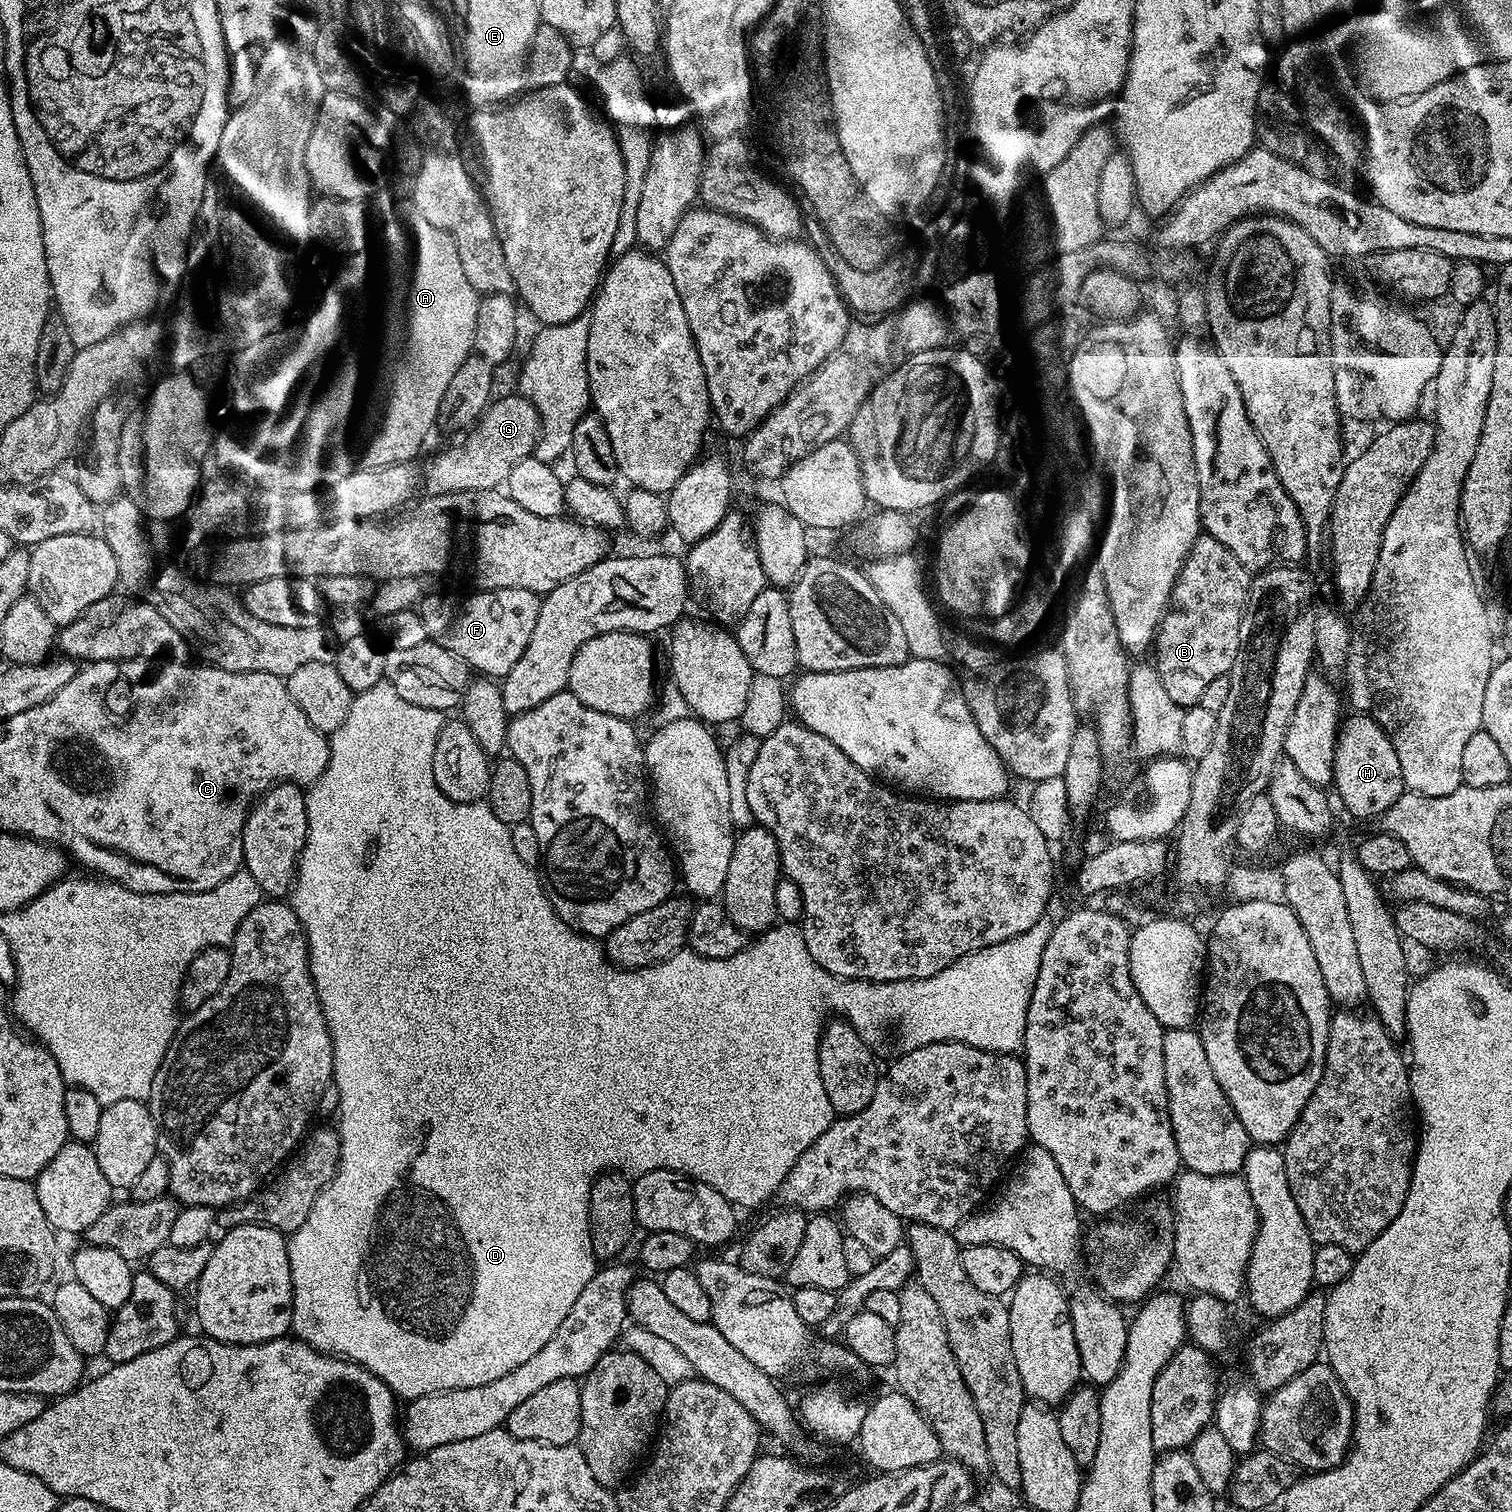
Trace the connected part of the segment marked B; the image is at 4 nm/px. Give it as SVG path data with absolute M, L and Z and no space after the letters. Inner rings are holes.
M1207 534L1198 537L1178 574L1171 607L1160 620L1154 641L1157 673L1170 698L1183 709L1199 705L1207 684L1231 673L1240 649L1240 627L1251 586L1248 568L1218 538Z

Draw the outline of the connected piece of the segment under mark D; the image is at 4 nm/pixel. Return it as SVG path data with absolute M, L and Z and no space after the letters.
M382 679L382 680L380 680L380 681L379 681L379 682L378 682L378 686L370 686L370 690L366 690L366 691L365 691L365 692L357 692L357 693L355 693L355 695L353 695L353 698L352 698L352 705L351 705L351 706L350 706L350 714L349 714L349 715L348 715L348 717L347 717L347 718L346 718L346 722L342 722L342 726L338 726L338 730L334 730L334 731L333 731L333 732L331 732L331 734L330 734L330 739L329 739L329 742L328 742L328 749L329 749L329 750L330 750L330 758L329 758L329 759L328 759L328 765L327 765L327 766L326 766L326 770L325 770L325 771L324 771L324 773L322 773L322 774L321 774L321 776L320 776L320 777L319 777L319 778L318 778L318 779L316 779L316 782L315 782L315 784L313 784L313 785L311 785L311 787L309 787L309 788L308 788L308 789L307 789L307 792L306 792L306 818L307 818L307 819L308 819L308 837L307 837L307 838L306 838L306 842L305 842L305 843L304 843L304 849L303 849L303 850L302 850L302 854L301 854L301 855L300 855L300 860L299 860L299 862L298 862L298 863L297 863L297 864L296 864L296 878L295 878L295 881L294 881L294 883L293 883L293 885L292 885L292 887L291 887L291 889L290 889L290 903L291 903L291 906L292 906L292 909L293 909L293 910L294 910L294 914L295 914L295 915L296 915L296 916L297 916L297 917L298 917L298 918L299 918L299 919L300 919L300 921L301 921L301 922L302 922L302 926L303 926L303 927L304 927L304 933L305 933L305 934L306 934L306 935L307 935L307 936L308 936L308 968L309 968L309 970L310 970L310 971L311 971L311 972L312 972L312 981L313 981L313 982L314 982L314 986L315 986L315 987L316 987L316 993L317 993L317 994L318 994L318 998L319 998L319 999L320 999L320 1005L321 1005L321 1006L322 1006L322 1010L323 1010L323 1011L324 1011L324 1017L325 1017L325 1018L326 1018L326 1022L327 1022L327 1023L328 1023L328 1029L329 1029L329 1030L330 1030L330 1038L331 1038L331 1039L332 1039L332 1049L333 1049L333 1050L334 1050L334 1066L333 1066L333 1067L332 1067L332 1084L333 1084L333 1085L334 1085L334 1092L335 1092L335 1088L336 1088L336 1092L337 1092L337 1096L336 1096L336 1100L337 1100L337 1104L336 1104L336 1108L337 1108L337 1110L338 1110L338 1111L340 1111L340 1124L339 1124L339 1123L338 1123L338 1131L339 1131L339 1133L340 1133L340 1162L339 1162L339 1164L337 1164L337 1165L336 1165L336 1173L335 1173L335 1174L334 1174L334 1178L333 1178L333 1179L332 1179L332 1181L331 1181L331 1182L330 1182L330 1183L328 1183L328 1185L327 1185L327 1186L326 1186L326 1187L324 1187L324 1188L323 1188L323 1190L322 1190L322 1191L320 1191L320 1193L319 1193L319 1194L318 1194L318 1198L317 1198L317 1199L316 1199L316 1201L315 1201L315 1202L314 1202L314 1206L310 1206L310 1218L306 1218L306 1222L302 1222L302 1226L298 1226L298 1230L297 1230L297 1231L296 1231L296 1232L293 1232L293 1233L291 1233L291 1235L289 1235L289 1236L288 1236L288 1237L287 1237L287 1241L288 1241L288 1257L289 1257L289 1258L290 1258L290 1278L291 1278L291 1279L292 1279L292 1327L291 1327L291 1331L292 1331L292 1332L293 1332L293 1333L294 1333L294 1336L295 1336L295 1339L298 1339L298 1340L301 1340L301 1342L302 1342L302 1343L303 1343L303 1344L309 1344L309 1345L310 1345L310 1347L312 1347L312 1348L313 1348L313 1349L314 1349L314 1350L318 1350L318 1351L319 1351L319 1352L325 1352L325 1354L326 1354L326 1355L328 1355L328 1356L339 1356L339 1357L341 1357L341 1358L347 1358L347 1359L350 1359L350 1360L352 1360L352 1361L354 1361L354 1362L355 1362L355 1364L362 1364L362 1365L364 1365L364 1367L365 1367L365 1368L369 1368L369 1369L370 1369L370 1370L371 1370L371 1371L372 1371L372 1373L373 1373L373 1374L375 1374L375 1376L377 1376L377 1378L378 1378L378 1379L380 1379L380 1380L381 1380L381 1381L382 1381L382 1382L386 1382L386 1383L387 1383L387 1384L388 1384L388 1388L389 1388L389 1389L390 1389L390 1390L391 1390L391 1391L392 1391L392 1392L394 1392L394 1393L396 1393L396 1395L397 1395L397 1397L400 1397L400 1398L415 1398L415 1397L417 1397L417 1396L429 1396L429 1395L430 1395L430 1394L434 1394L434 1393L435 1393L435 1392L445 1392L445 1391L446 1391L446 1390L458 1390L458 1389L459 1389L459 1388L469 1388L469 1387L470 1387L470 1386L482 1386L482 1385L483 1385L483 1384L485 1384L485 1383L486 1383L486 1382L494 1382L494 1378L502 1378L502 1374L510 1374L510 1370L514 1370L514 1369L515 1369L515 1368L517 1368L517 1367L518 1367L518 1366L522 1366L522 1362L530 1362L530 1358L534 1358L534 1354L538 1354L538 1350L542 1350L542 1346L546 1346L546 1342L550 1342L550 1338L554 1338L554 1330L558 1330L558 1326L562 1326L562 1322L563 1322L563 1320L564 1320L564 1319L565 1319L565 1318L566 1318L566 1314L570 1314L570 1306L574 1306L574 1302L578 1302L578 1294L582 1294L582 1290L583 1290L583 1289L584 1289L584 1288L585 1288L585 1286L586 1286L586 1282L590 1282L590 1278L591 1278L591 1277L592 1277L592 1275L594 1275L594 1273L595 1273L595 1272L597 1272L597 1270L598 1270L598 1261L597 1261L597 1258L596 1258L596 1256L595 1256L595 1254L593 1254L593 1253L592 1253L592 1243L591 1243L591 1242L590 1242L590 1194L591 1194L591 1193L592 1193L592 1184L593 1184L593 1182L595 1182L595 1181L596 1181L596 1177L597 1177L597 1176L599 1176L599 1175L601 1175L601 1174L603 1174L603 1173L605 1173L605 1172L610 1172L610 1171L614 1171L614 1172L618 1172L618 1173L621 1173L621 1174L639 1174L639 1173L641 1173L641 1172L649 1172L649 1171L650 1171L650 1170L670 1170L670 1171L671 1171L671 1172L680 1172L680 1173L681 1173L681 1174L682 1174L682 1175L684 1175L684 1176L689 1176L689 1178L691 1178L691 1179L692 1179L692 1180L697 1180L697 1181L698 1181L698 1182L706 1182L706 1183L707 1183L707 1184L708 1184L708 1185L710 1185L710 1187L711 1187L711 1188L713 1188L713 1189L714 1189L714 1190L718 1190L718 1191L719 1191L719 1192L723 1192L723 1193L724 1193L724 1196L725 1196L725 1197L726 1197L726 1198L727 1198L727 1200L728 1200L728 1201L729 1201L729 1202L731 1202L731 1204L732 1204L732 1205L733 1205L733 1206L735 1206L735 1207L736 1207L736 1208L737 1208L737 1209L740 1209L740 1210L743 1210L743 1208L756 1208L756 1207L758 1207L758 1206L759 1206L759 1204L764 1204L764 1203L766 1203L766 1202L767 1202L767 1200L768 1200L768 1199L769 1199L769 1200L770 1200L770 1201L771 1201L771 1200L772 1200L772 1199L773 1199L773 1197L775 1197L775 1194L776 1194L776 1192L777 1192L777 1190L779 1190L779 1188L780 1188L780 1187L781 1187L781 1186L782 1186L782 1182L783 1182L783 1181L784 1181L784 1179L785 1179L785 1178L786 1178L786 1174L790 1174L790 1166L794 1166L794 1162L798 1162L798 1158L802 1158L802 1150L806 1150L806 1146L810 1146L810 1145L811 1145L811 1144L812 1144L812 1143L813 1143L813 1142L814 1142L814 1138L818 1138L818 1137L820 1137L820 1136L821 1136L821 1135L822 1135L822 1133L823 1133L823 1132L825 1132L825 1131L826 1131L826 1130L827 1130L827 1128L828 1128L828 1127L830 1127L830 1126L831 1126L831 1125L832 1125L832 1121L833 1121L833 1119L834 1119L834 1113L833 1113L833 1111L832 1111L832 1107L831 1107L831 1106L830 1106L830 1098L826 1098L826 1089L825 1089L825 1088L824 1088L824 1087L823 1087L823 1086L822 1086L822 1074L821 1074L821 1073L820 1073L820 1063L819 1063L819 1062L818 1062L818 1046L819 1046L819 1045L820 1045L820 1036L821 1036L821 1035L822 1035L822 1033L824 1033L824 1029L825 1029L825 1027L826 1027L826 1021L827 1021L827 1020L828 1020L828 1019L829 1019L829 1017L831 1017L831 1016L833 1016L833 1017L836 1017L836 1018L843 1018L843 1019L845 1019L845 1020L847 1020L847 1021L848 1021L848 1023L849 1023L849 1024L851 1024L851 1025L852 1025L852 1027L853 1027L853 1028L855 1028L855 1029L856 1029L856 1031L857 1031L857 1032L859 1032L859 1033L860 1033L860 1036L861 1036L861 1038L862 1038L862 1039L864 1039L864 1040L867 1040L867 1041L868 1041L868 1043L869 1043L869 1045L872 1045L872 1046L877 1046L877 1045L876 1045L876 1044L880 1044L880 1043L882 1043L882 1042L883 1042L883 1040L884 1040L884 1032L888 1032L888 1031L892 1031L892 1032L896 1032L896 1040L897 1040L897 1042L898 1042L898 1043L900 1043L900 1044L901 1044L901 1046L902 1046L902 1047L901 1047L901 1049L903 1049L903 1051L904 1051L904 1052L909 1052L909 1051L910 1051L910 1050L914 1050L914 1049L915 1049L915 1048L921 1048L921 1047L922 1047L922 1046L926 1046L926 1045L927 1045L927 1044L937 1044L937 1043L938 1043L938 1042L962 1042L962 1043L963 1043L963 1044L969 1044L969 1045L970 1045L970 1046L974 1046L974 1047L975 1047L975 1048L977 1048L977 1049L978 1049L978 1050L990 1050L990 1051L991 1051L991 1052L1006 1052L1006 1053L1009 1053L1009 1054L1016 1054L1016 1053L1019 1053L1019 1052L1020 1052L1020 1051L1021 1051L1021 1049L1023 1049L1023 1046L1024 1046L1024 1031L1025 1031L1025 1030L1026 1030L1026 1014L1027 1014L1027 1013L1028 1013L1028 1007L1029 1007L1029 1006L1030 1006L1030 998L1031 998L1031 997L1032 997L1032 991L1033 991L1033 990L1034 990L1034 982L1035 982L1035 981L1036 981L1036 979L1037 979L1037 978L1038 978L1038 966L1042 966L1042 950L1046 950L1046 942L1050 942L1050 934L1051 934L1051 933L1052 933L1052 926L1053 926L1053 921L1052 921L1052 920L1051 920L1051 919L1048 919L1048 918L1045 918L1045 919L1042 919L1042 920L1039 920L1039 921L1038 921L1038 922L1034 922L1034 926L1030 926L1030 930L1026 930L1026 931L1025 931L1025 932L1023 932L1023 933L1022 933L1022 934L1018 934L1018 935L1017 935L1017 936L1015 936L1015 937L1014 937L1014 938L1006 938L1006 942L998 942L998 946L986 946L986 947L985 947L985 948L983 948L983 949L982 949L982 950L978 950L978 951L977 951L977 952L971 952L971 953L970 953L970 954L966 954L966 955L965 955L965 956L963 956L963 957L962 957L962 958L958 958L958 959L957 959L957 960L956 960L956 961L955 961L955 962L953 962L953 964L951 964L951 965L950 965L950 966L946 966L946 970L938 970L938 974L934 974L934 975L933 975L933 976L931 976L931 977L930 977L930 978L918 978L918 979L917 979L917 980L895 980L895 981L894 981L894 982L874 982L874 981L873 981L873 980L842 980L842 979L840 979L840 977L838 977L838 976L835 976L835 975L834 975L834 974L830 974L830 973L829 973L829 972L827 972L827 971L826 971L826 970L822 970L822 966L818 966L818 962L814 962L814 958L810 958L810 954L809 954L809 953L808 953L808 951L807 951L807 950L806 950L806 938L805 938L805 937L804 937L804 929L803 929L803 927L801 927L801 925L800 925L800 924L799 924L799 923L785 923L785 922L777 922L777 923L775 923L775 924L773 924L773 925L772 925L772 927L771 927L771 928L769 928L769 929L768 929L768 931L767 931L767 932L765 932L765 933L763 933L763 935L761 935L761 936L760 936L760 937L759 937L759 938L758 938L758 939L755 939L755 940L758 940L758 941L756 941L756 942L755 942L755 943L754 943L754 944L752 944L752 943L749 943L749 944L748 944L748 945L747 945L747 946L745 946L745 947L744 947L744 948L743 948L743 949L742 949L742 950L741 950L741 951L740 951L740 952L739 952L739 953L738 953L738 954L734 954L734 955L733 955L733 956L731 956L731 957L730 957L730 958L702 958L702 957L701 957L701 956L700 956L700 955L698 955L698 954L697 954L697 953L696 953L696 952L693 952L693 951L691 951L691 950L681 950L681 951L678 951L678 952L675 952L675 954L673 954L673 955L672 955L672 956L671 956L671 957L670 957L670 958L666 958L666 959L665 959L665 960L663 960L663 961L662 961L662 962L658 962L658 963L657 963L657 964L651 964L651 965L650 965L650 966L649 966L649 968L621 968L621 967L619 967L619 966L617 966L617 965L615 965L615 964L613 964L613 963L612 963L612 961L611 961L611 960L609 960L609 959L608 959L608 954L607 954L607 951L605 951L605 949L604 949L604 948L603 948L603 947L601 947L601 945L600 945L600 948L599 948L599 946L598 946L598 945L596 945L596 944L599 944L599 943L597 943L597 941L596 941L596 940L595 940L595 939L592 939L592 938L585 938L585 937L584 937L584 936L583 936L583 935L581 935L581 933L579 933L579 932L577 932L577 931L576 931L576 929L575 929L575 928L572 928L572 927L570 927L570 925L569 925L569 924L567 924L567 923L566 923L566 922L562 922L562 918L561 918L561 917L560 917L560 916L559 916L559 914L558 914L558 913L557 913L557 912L556 912L556 911L555 911L555 910L554 910L554 906L553 906L553 905L552 905L552 902L551 902L551 899L550 899L550 897L549 897L549 895L548 895L548 893L547 893L547 891L546 891L546 884L545 884L545 881L544 881L544 880L543 880L543 879L542 879L542 876L541 876L541 873L540 873L540 872L539 872L539 871L537 871L537 869L536 869L536 868L535 868L535 867L533 867L533 865L530 865L530 864L527 864L527 863L526 863L526 862L522 862L522 858L518 858L518 854L517 854L517 853L516 853L516 851L514 851L514 842L513 842L513 841L512 841L512 829L511 829L511 827L509 827L509 825L507 825L507 824L503 824L503 823L502 823L502 822L501 822L501 821L500 821L500 819L498 819L498 817L497 817L497 816L496 816L496 815L495 815L495 814L494 814L494 810L493 810L493 809L492 809L492 808L491 808L491 806L490 806L490 805L488 805L488 803L486 803L486 802L477 802L477 803L475 803L475 804L459 804L459 803L458 803L458 802L454 802L454 801L453 801L453 800L451 800L451 799L450 799L450 798L446 798L446 794L442 794L442 790L438 790L438 786L437 786L437 785L436 785L436 783L435 783L435 782L434 782L434 750L435 750L435 749L436 749L436 743L437 743L437 742L438 742L438 734L439 734L439 733L440 733L440 731L441 731L441 730L442 730L442 726L443 726L443 725L444 725L444 724L445 724L445 722L446 722L446 716L445 716L445 713L444 713L444 712L443 712L443 711L440 711L440 710L438 710L438 709L423 709L423 708L422 708L422 706L414 706L414 704L413 704L413 703L409 703L409 702L406 702L406 700L405 700L405 699L403 699L403 698L402 698L402 697L401 697L401 695L399 695L399 694L398 694L398 692L397 692L397 691L396 691L396 690L395 690L395 688L394 688L394 686L393 686L393 685L392 685L392 684L391 684L391 683L390 683L390 681L388 681L388 680L386 680L386 679Z

